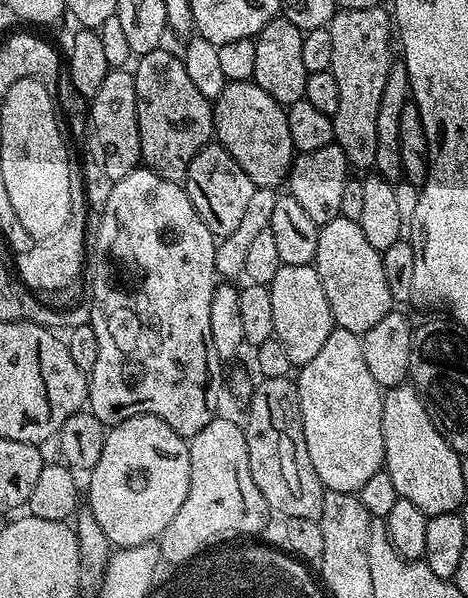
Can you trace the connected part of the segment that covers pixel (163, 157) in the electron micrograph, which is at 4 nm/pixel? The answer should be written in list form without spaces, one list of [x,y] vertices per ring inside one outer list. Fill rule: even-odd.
[[[158,49],[140,56],[136,60],[137,67],[132,68],[135,81],[135,97],[137,98],[137,120],[139,121],[139,141],[141,142],[141,158],[144,166],[150,171],[159,173],[165,179],[184,180],[187,169],[199,153],[214,138],[213,103],[195,89],[191,77],[187,77],[187,69],[180,58],[177,59],[166,49]]]

